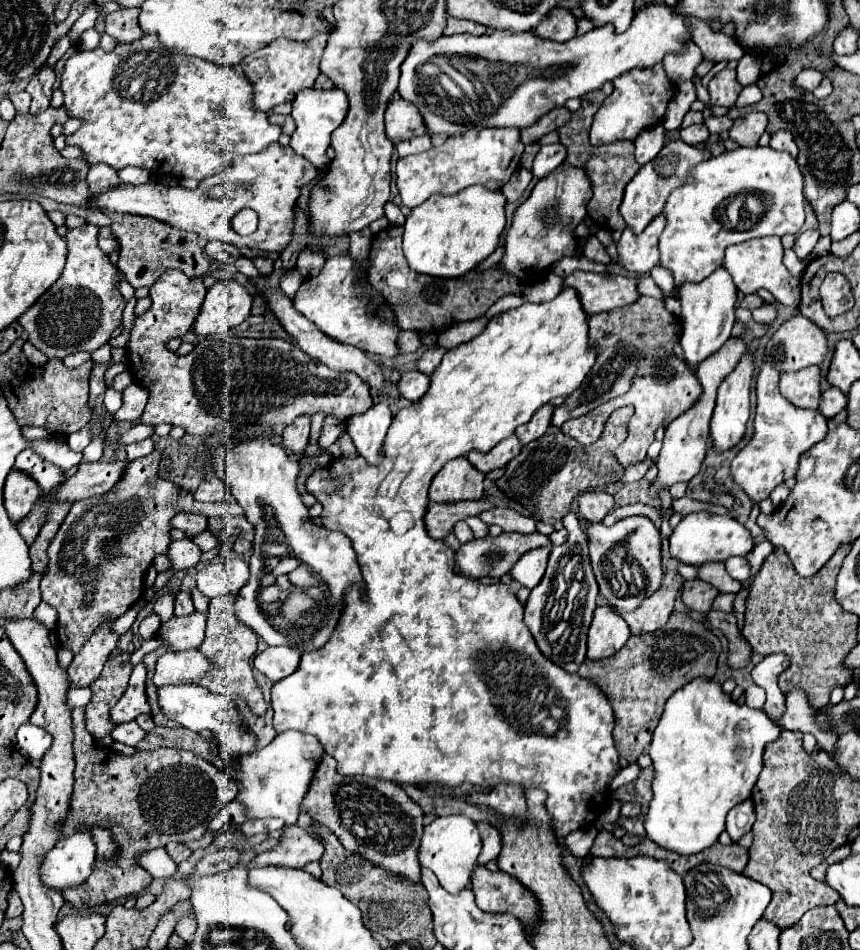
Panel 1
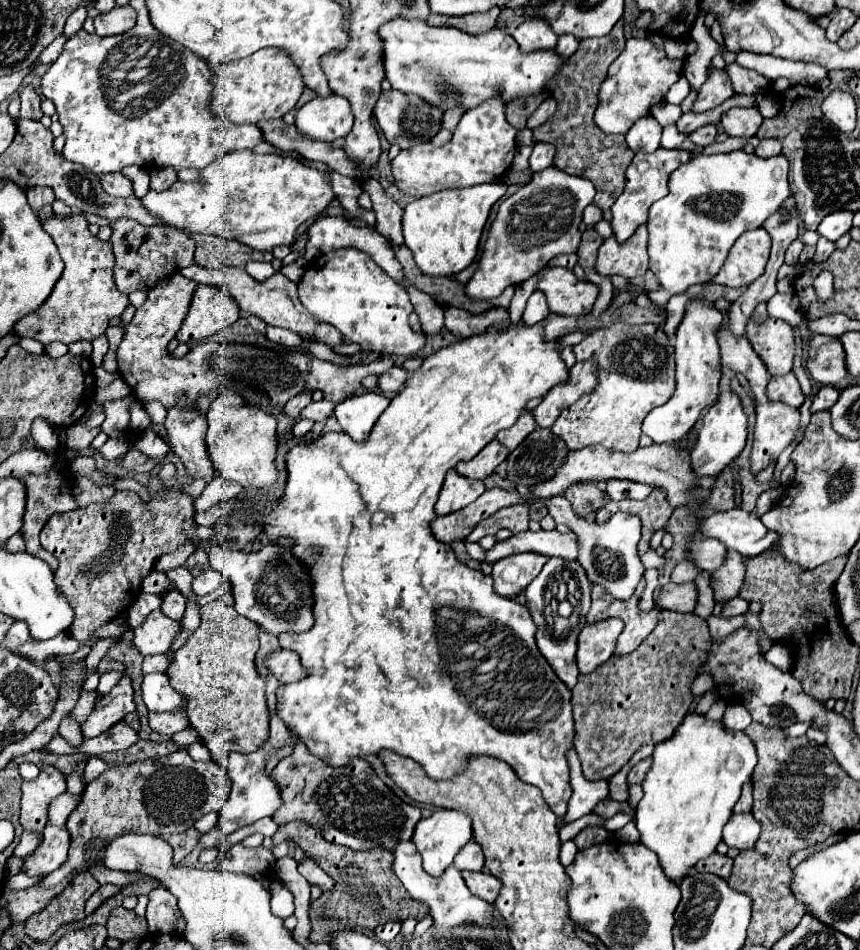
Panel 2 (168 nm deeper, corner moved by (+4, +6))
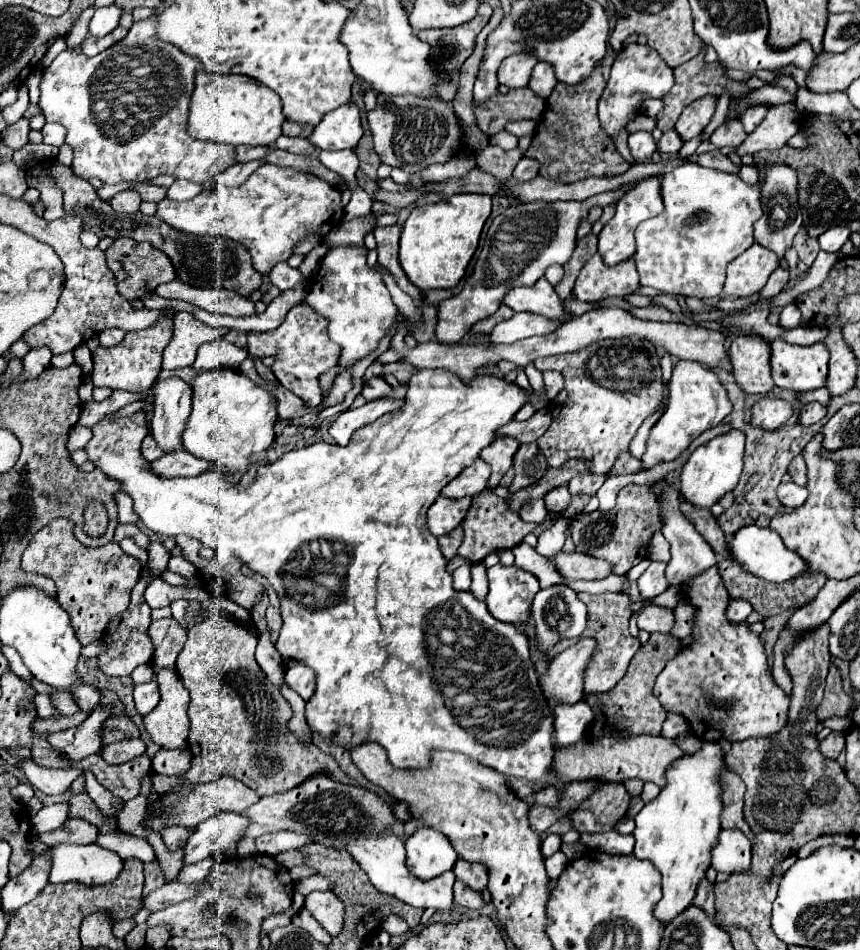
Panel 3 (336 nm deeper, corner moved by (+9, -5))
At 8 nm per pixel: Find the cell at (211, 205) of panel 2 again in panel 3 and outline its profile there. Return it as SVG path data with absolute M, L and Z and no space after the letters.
M262 164L242 186L228 188L216 184L210 192L204 190L188 202L164 198L158 204L156 216L188 234L224 236L244 242L252 254L254 268L260 274L268 274L274 264L288 260L308 234L320 234L324 224L332 222L334 216L342 220L342 204L340 190L336 200L336 188L318 176L294 168Z

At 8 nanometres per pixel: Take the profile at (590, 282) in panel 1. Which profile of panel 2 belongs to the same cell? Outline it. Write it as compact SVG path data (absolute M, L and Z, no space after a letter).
M551 267L541 277L537 289L545 293L551 313L557 315L585 315L599 297L599 287L595 283L577 279L567 267Z

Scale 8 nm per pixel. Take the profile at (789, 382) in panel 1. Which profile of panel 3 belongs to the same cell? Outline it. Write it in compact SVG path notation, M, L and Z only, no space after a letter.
M760 398L752 406L750 424L762 430L776 430L792 416L792 406L780 398Z

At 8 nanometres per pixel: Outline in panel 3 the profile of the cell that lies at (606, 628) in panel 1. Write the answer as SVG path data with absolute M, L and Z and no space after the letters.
M582 638L578 644L560 652L548 664L548 670L540 676L540 688L548 700L550 710L558 704L576 704L584 694L584 666L596 650L592 638Z

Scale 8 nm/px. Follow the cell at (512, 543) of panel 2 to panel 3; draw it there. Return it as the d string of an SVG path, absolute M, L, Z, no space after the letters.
M558 552L554 558L554 564L558 566L558 572L568 580L602 580L612 574L612 564L600 558L584 556L584 554L564 554Z

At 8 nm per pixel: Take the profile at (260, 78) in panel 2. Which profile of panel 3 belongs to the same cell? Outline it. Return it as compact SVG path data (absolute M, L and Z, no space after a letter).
M198 72L196 88L190 100L188 134L196 140L212 140L230 146L272 146L282 134L284 114L280 98L266 86L260 86L248 76L230 74L220 76L214 72Z

